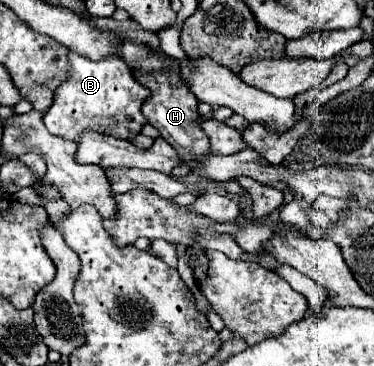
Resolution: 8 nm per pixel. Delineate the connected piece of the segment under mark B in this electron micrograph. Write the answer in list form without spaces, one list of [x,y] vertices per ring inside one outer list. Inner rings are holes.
[[[69,52],[67,58],[67,78],[57,86],[53,104],[43,116],[47,130],[55,136],[75,142],[83,130],[97,130],[125,140],[139,134],[141,126],[147,124],[145,116],[141,114],[141,104],[151,94],[151,90],[135,80],[129,66],[117,56],[107,56],[95,62]]]

